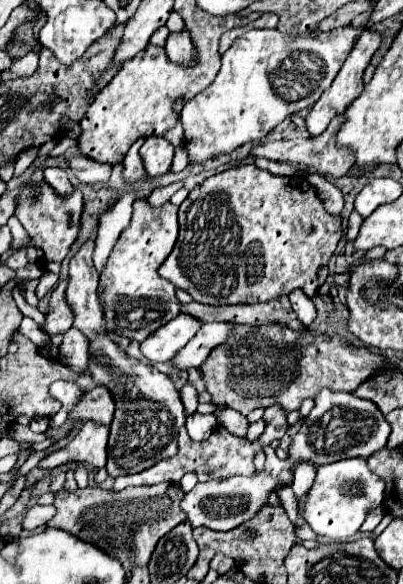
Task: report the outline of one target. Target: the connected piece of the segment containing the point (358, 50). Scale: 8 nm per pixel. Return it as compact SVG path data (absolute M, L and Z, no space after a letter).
M365 28L365 30L359 34L359 38L355 40L355 46L353 46L353 50L351 50L351 54L347 54L347 58L345 58L345 62L343 62L339 74L335 76L335 82L323 92L323 96L319 98L319 102L313 104L313 108L309 110L309 114L307 114L307 118L305 118L307 130L309 130L311 136L321 134L321 132L327 128L327 124L329 124L337 114L341 114L341 112L363 92L363 72L365 72L365 68L369 66L373 54L375 54L377 48L381 46L381 42L383 42L383 34L377 32L377 30L373 30L373 28Z

